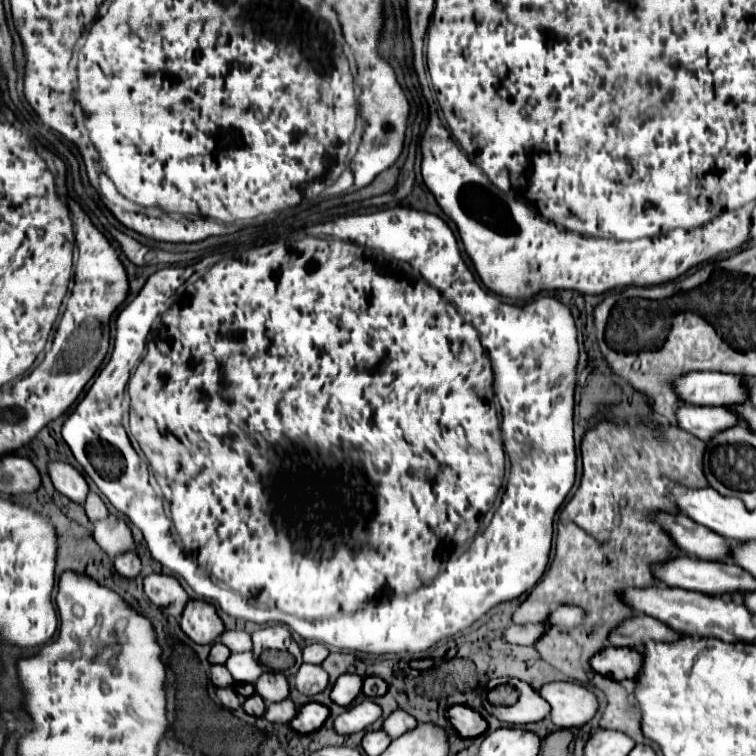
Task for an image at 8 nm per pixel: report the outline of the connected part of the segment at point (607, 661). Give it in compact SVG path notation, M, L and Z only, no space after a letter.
M606 647L590 659L590 665L596 673L606 675L616 681L636 679L644 665L644 655L636 649Z

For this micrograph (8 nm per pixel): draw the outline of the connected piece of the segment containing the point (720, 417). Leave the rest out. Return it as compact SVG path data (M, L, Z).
M680 405L676 411L678 423L688 433L700 437L702 441L710 441L720 429L730 429L732 425L740 425L732 413L724 407L700 407L700 405Z

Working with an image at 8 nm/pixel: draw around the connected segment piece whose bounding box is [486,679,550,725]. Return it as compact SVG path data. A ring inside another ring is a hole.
M512 679L512 685L516 685L520 691L518 703L512 707L494 707L494 705L486 703L486 709L490 713L494 713L500 721L506 721L512 725L536 723L536 721L542 721L548 717L548 713L550 713L548 703L544 699L540 699L538 691L532 685L528 685L526 681L520 681L520 679Z

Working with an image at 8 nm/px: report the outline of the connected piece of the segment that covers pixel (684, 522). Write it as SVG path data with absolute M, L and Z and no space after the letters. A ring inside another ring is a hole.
M658 515L658 523L672 535L674 543L688 555L698 555L702 559L728 559L730 541L712 533L712 529L704 529L704 525L696 525L692 519L680 515Z

